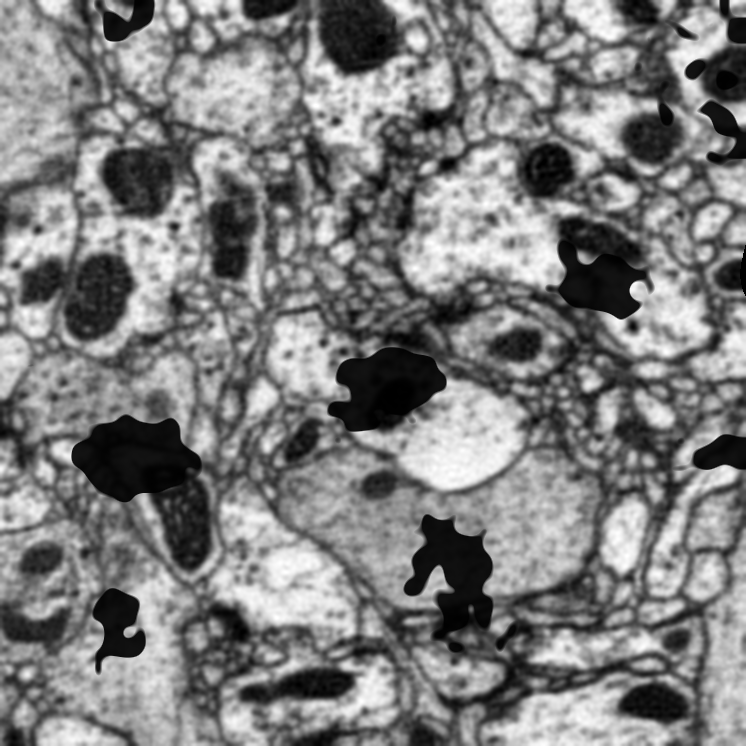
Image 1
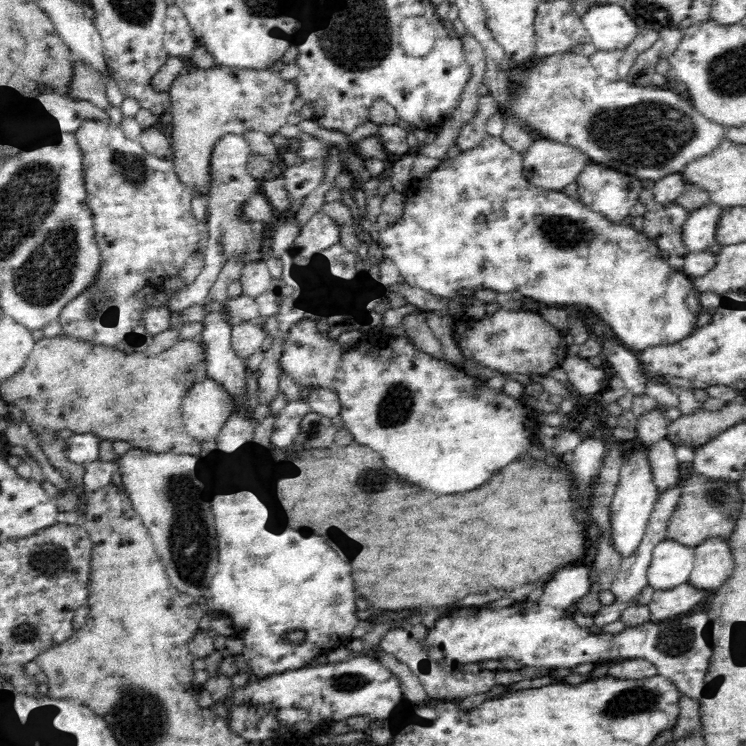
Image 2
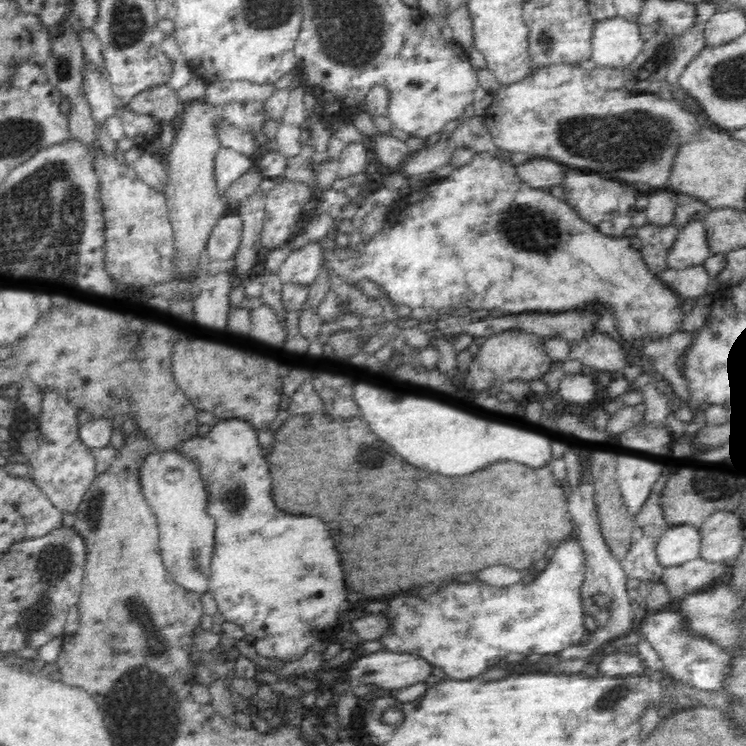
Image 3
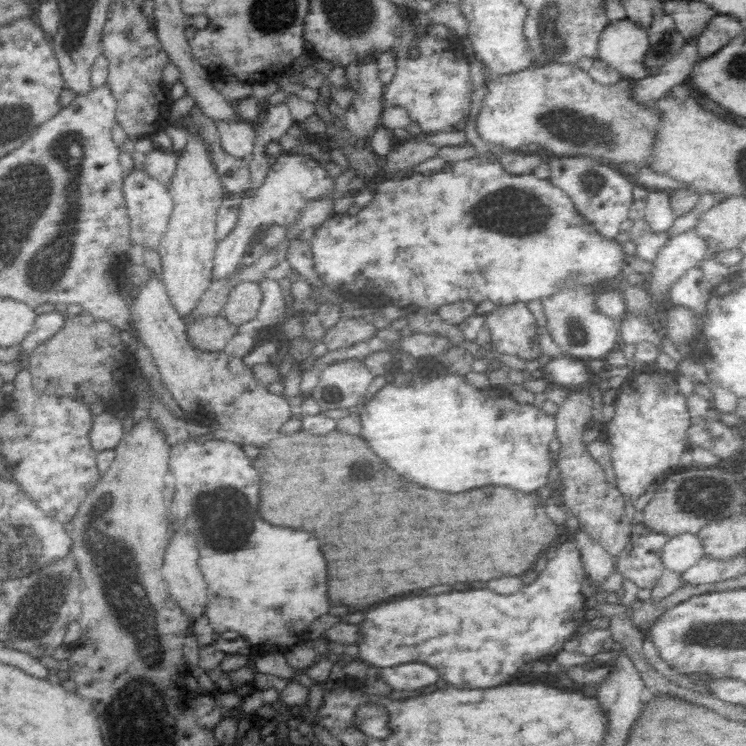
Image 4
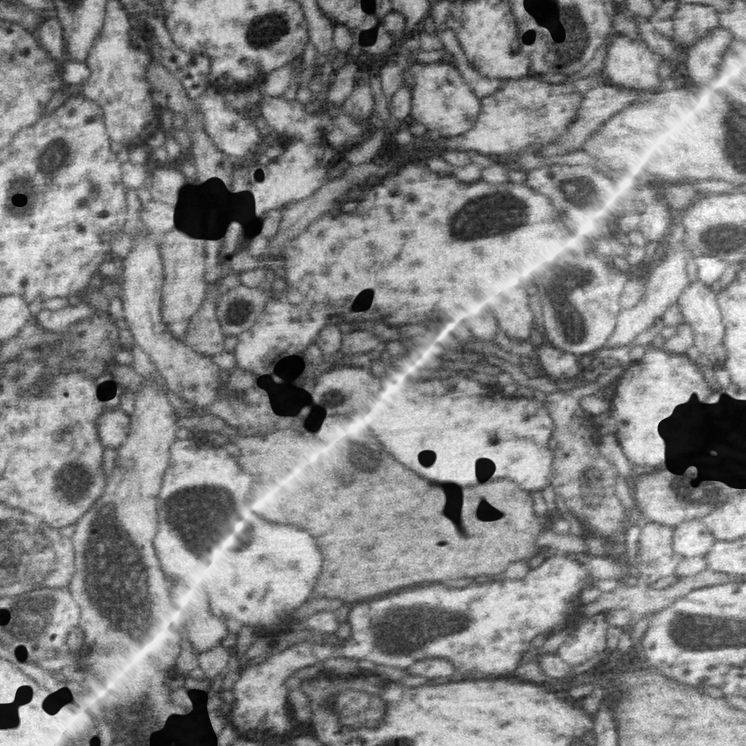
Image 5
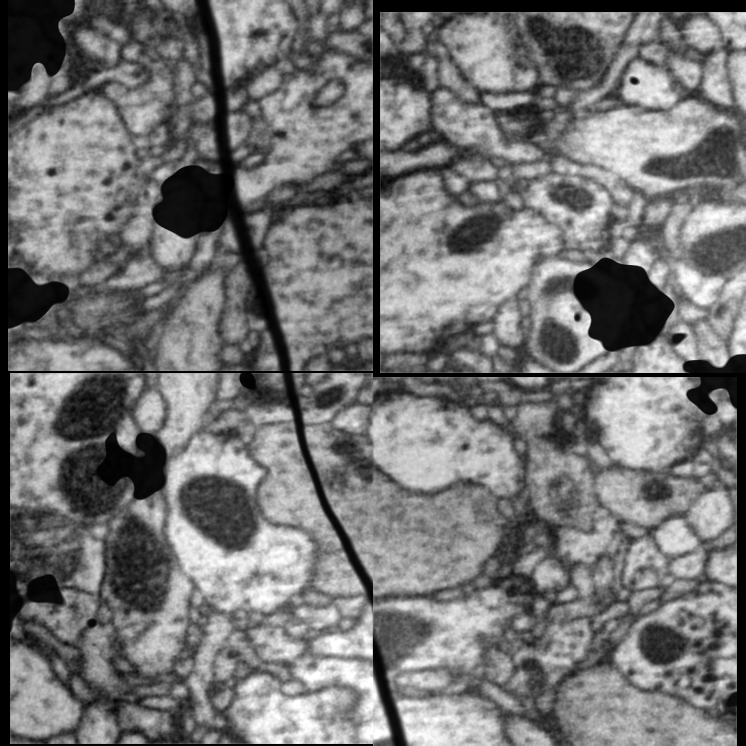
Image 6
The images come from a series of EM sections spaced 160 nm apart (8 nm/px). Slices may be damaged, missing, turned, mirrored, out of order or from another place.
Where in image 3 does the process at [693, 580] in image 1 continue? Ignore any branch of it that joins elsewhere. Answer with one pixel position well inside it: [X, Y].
[722, 534]

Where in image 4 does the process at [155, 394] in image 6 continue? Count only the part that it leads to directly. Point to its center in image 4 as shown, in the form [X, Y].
[106, 432]

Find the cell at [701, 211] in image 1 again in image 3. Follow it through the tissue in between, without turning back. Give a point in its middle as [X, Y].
[690, 249]

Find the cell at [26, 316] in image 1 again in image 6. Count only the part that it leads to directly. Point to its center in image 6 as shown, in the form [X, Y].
[69, 179]

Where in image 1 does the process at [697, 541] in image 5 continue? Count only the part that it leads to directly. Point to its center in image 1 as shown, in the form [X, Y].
[668, 565]

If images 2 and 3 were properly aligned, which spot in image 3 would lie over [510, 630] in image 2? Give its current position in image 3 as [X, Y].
[513, 618]

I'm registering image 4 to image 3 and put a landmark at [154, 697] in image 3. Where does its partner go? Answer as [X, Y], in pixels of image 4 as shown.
[152, 705]

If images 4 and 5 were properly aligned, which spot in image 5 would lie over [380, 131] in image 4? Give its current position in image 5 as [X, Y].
[376, 135]

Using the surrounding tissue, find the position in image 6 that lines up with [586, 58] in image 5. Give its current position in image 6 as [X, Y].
[590, 67]

